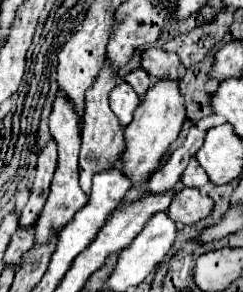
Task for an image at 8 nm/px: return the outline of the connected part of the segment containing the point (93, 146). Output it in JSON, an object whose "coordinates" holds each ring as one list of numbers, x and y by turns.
{"coordinates":[[103,62,103,70,99,70,91,90,87,90,85,94,85,114,83,114,83,130,81,130,81,154,79,154,79,176,81,176,81,188,85,190,85,194,91,192,91,178,105,170,107,166,111,166,111,162,115,162,119,158,119,154,123,154,123,126,119,126,119,120,115,118,115,114,111,114,107,96,113,90,113,86,117,84,117,72,111,68,111,62]]}

